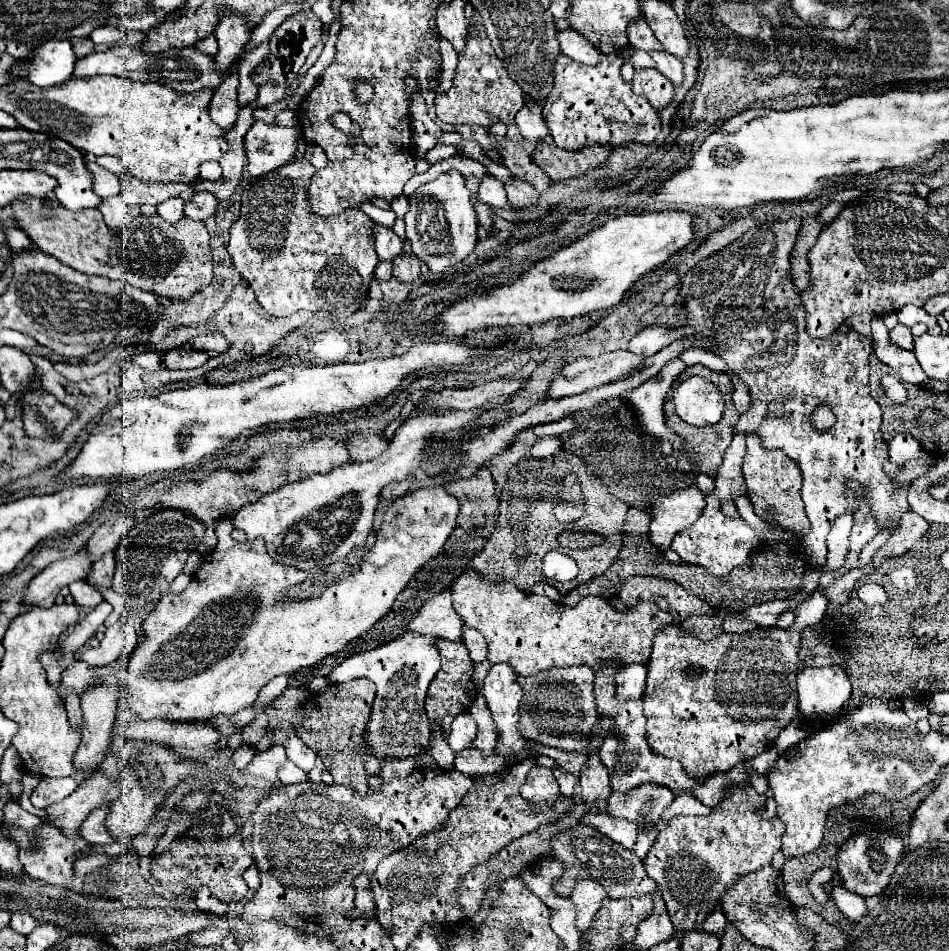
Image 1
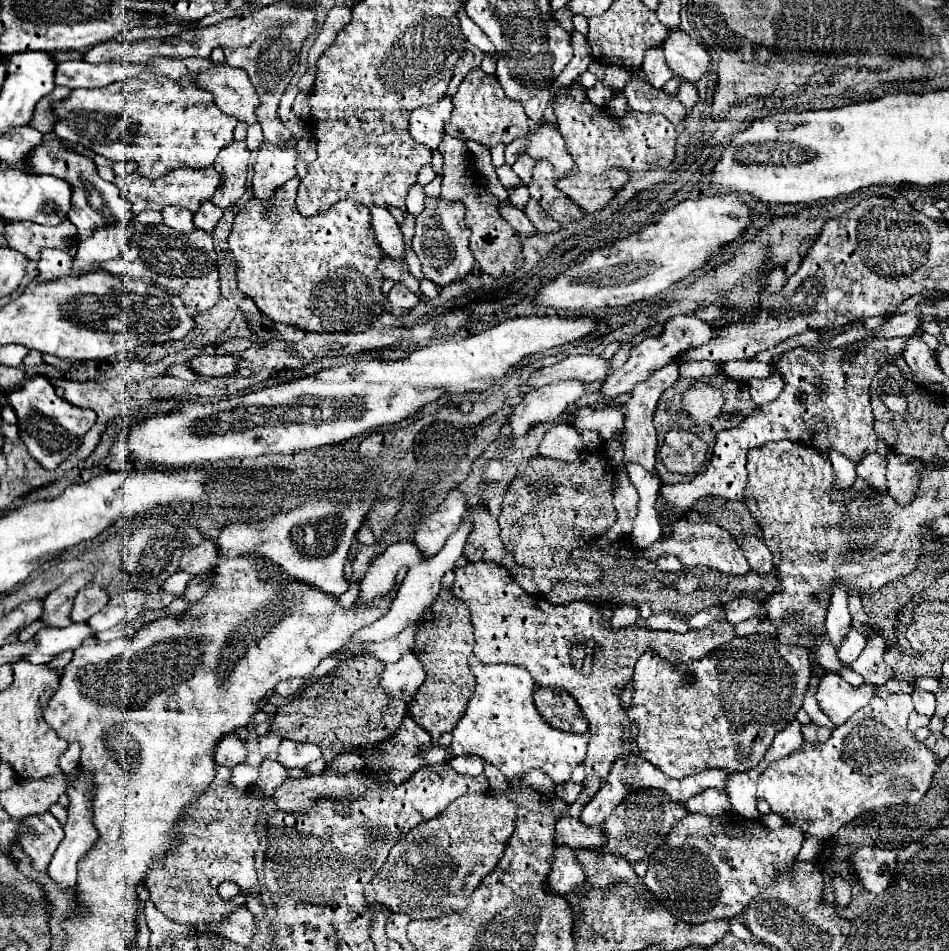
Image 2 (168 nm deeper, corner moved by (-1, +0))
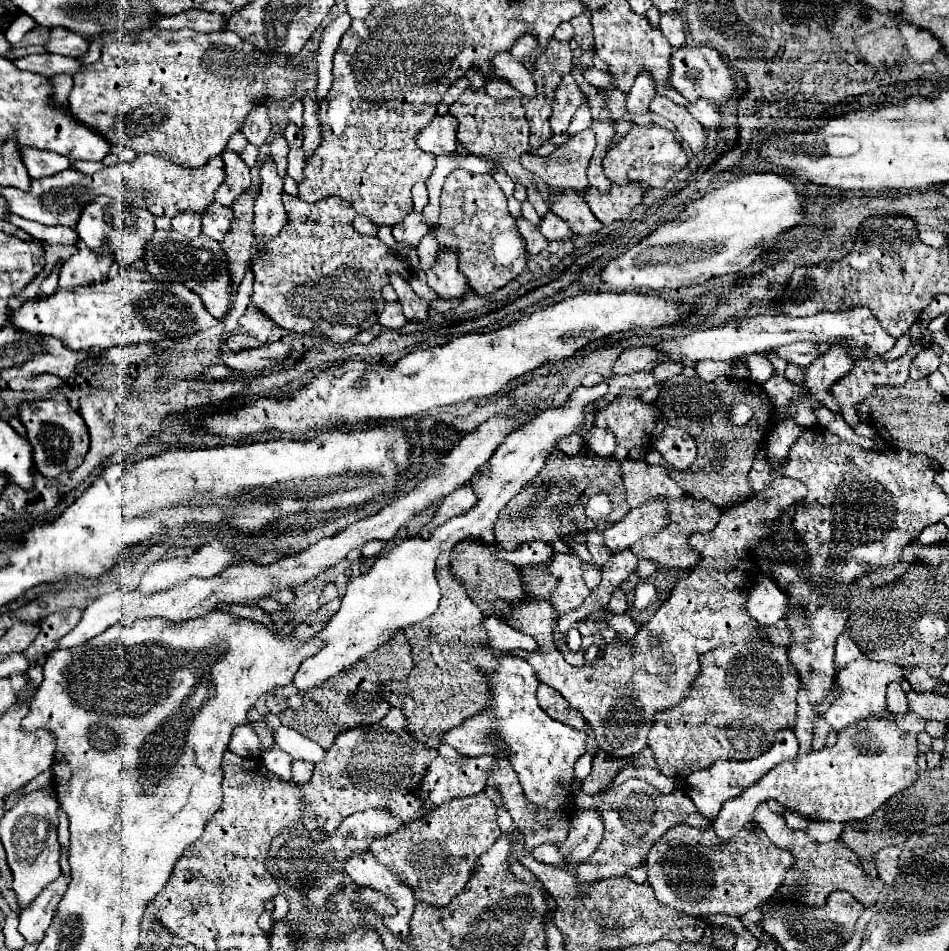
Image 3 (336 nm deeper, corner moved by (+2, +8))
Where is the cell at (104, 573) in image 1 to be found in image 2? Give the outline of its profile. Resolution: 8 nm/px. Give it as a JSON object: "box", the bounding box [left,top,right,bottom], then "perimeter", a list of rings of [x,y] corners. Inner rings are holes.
{"box":[70,585,108,623],"perimeter":[[[88,585],[86,589],[80,589],[74,597],[74,605],[70,609],[70,619],[74,623],[88,621],[94,613],[98,613],[106,603],[108,603],[108,593],[102,591],[100,587]]]}

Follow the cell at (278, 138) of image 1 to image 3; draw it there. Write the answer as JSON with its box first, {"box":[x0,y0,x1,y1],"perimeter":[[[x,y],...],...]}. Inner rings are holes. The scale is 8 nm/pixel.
{"box":[253,155,287,239],"perimeter":[[[271,155],[265,157],[259,165],[259,177],[261,191],[255,201],[253,233],[261,239],[261,235],[277,235],[287,225],[287,215],[281,201],[283,181],[277,173],[277,165]]]}

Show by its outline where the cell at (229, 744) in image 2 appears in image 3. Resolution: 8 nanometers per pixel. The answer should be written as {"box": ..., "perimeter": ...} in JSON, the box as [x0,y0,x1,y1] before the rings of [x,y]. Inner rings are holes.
{"box":[227,723,259,757],"perimeter":[[[249,723],[235,727],[235,731],[231,735],[231,743],[227,749],[239,757],[247,757],[247,755],[257,757],[259,755],[259,739]]]}

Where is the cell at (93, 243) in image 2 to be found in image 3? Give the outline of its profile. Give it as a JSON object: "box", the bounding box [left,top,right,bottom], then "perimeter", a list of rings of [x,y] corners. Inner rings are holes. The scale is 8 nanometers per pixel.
{"box":[59,243,113,289],"perimeter":[[[103,243],[103,247],[99,251],[77,249],[77,253],[73,253],[61,269],[59,287],[71,289],[77,285],[105,281],[111,265],[113,265],[111,247],[107,247],[107,243]]]}

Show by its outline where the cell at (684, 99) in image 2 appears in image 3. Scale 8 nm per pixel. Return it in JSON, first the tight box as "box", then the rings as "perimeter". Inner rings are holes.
{"box":[687,99,723,127],"perimeter":[[[697,99],[695,103],[687,103],[687,111],[705,127],[719,127],[721,125],[719,107],[723,107],[723,105],[711,103],[709,99]]]}

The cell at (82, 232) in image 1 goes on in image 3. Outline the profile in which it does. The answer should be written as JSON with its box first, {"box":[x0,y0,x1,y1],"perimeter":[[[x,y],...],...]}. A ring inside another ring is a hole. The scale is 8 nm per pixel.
{"box":[143,229,231,317],"perimeter":[[[157,229],[151,243],[147,243],[147,251],[143,257],[145,271],[151,273],[161,283],[183,283],[191,291],[195,291],[205,309],[213,317],[221,317],[227,311],[231,287],[229,287],[229,271],[227,271],[227,257],[215,239],[207,239],[199,235],[195,239],[185,239],[177,231],[161,231]]]}

